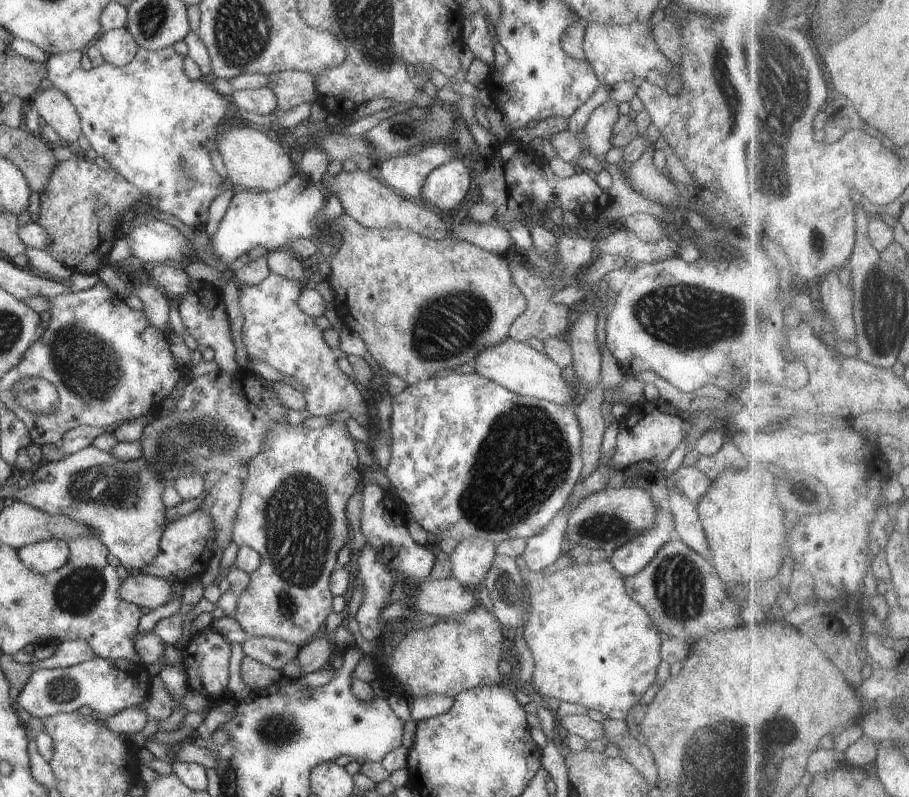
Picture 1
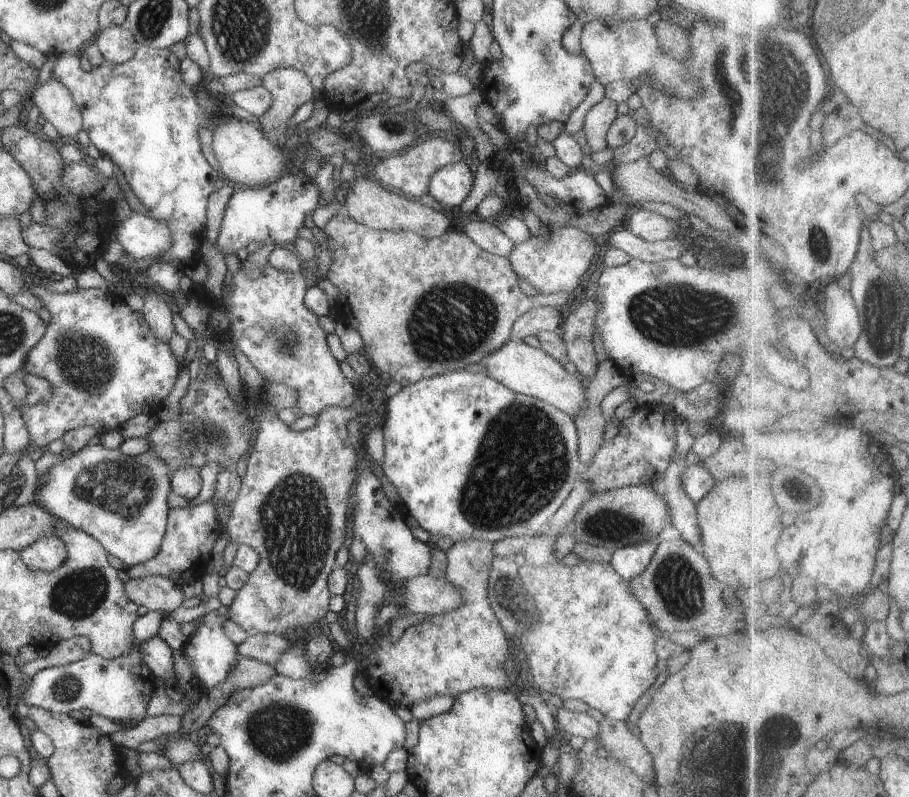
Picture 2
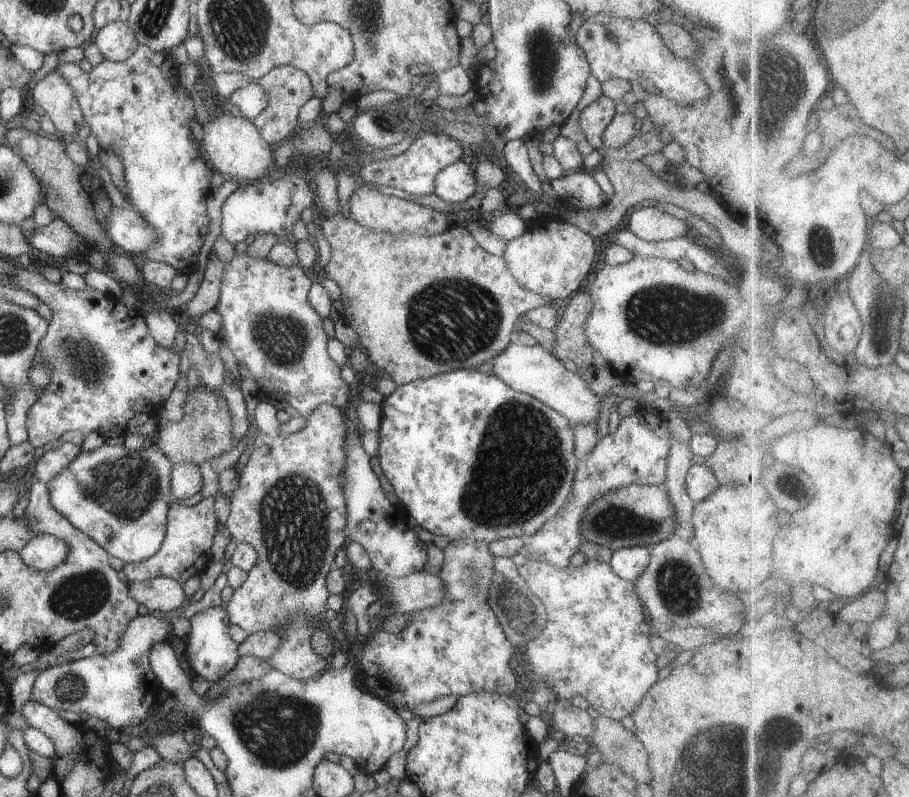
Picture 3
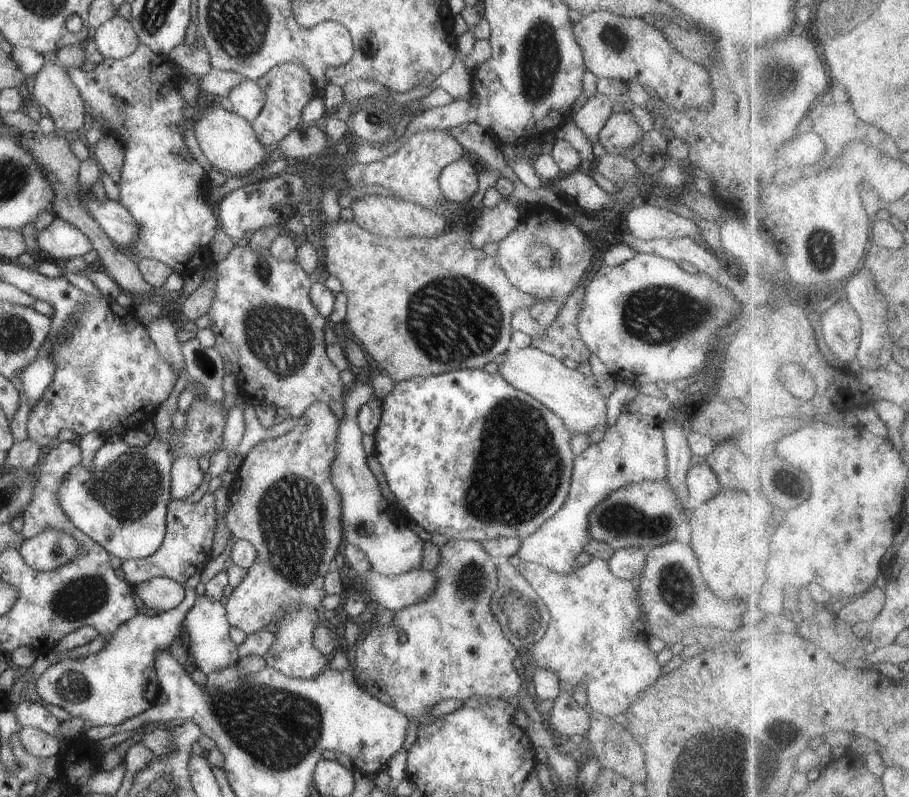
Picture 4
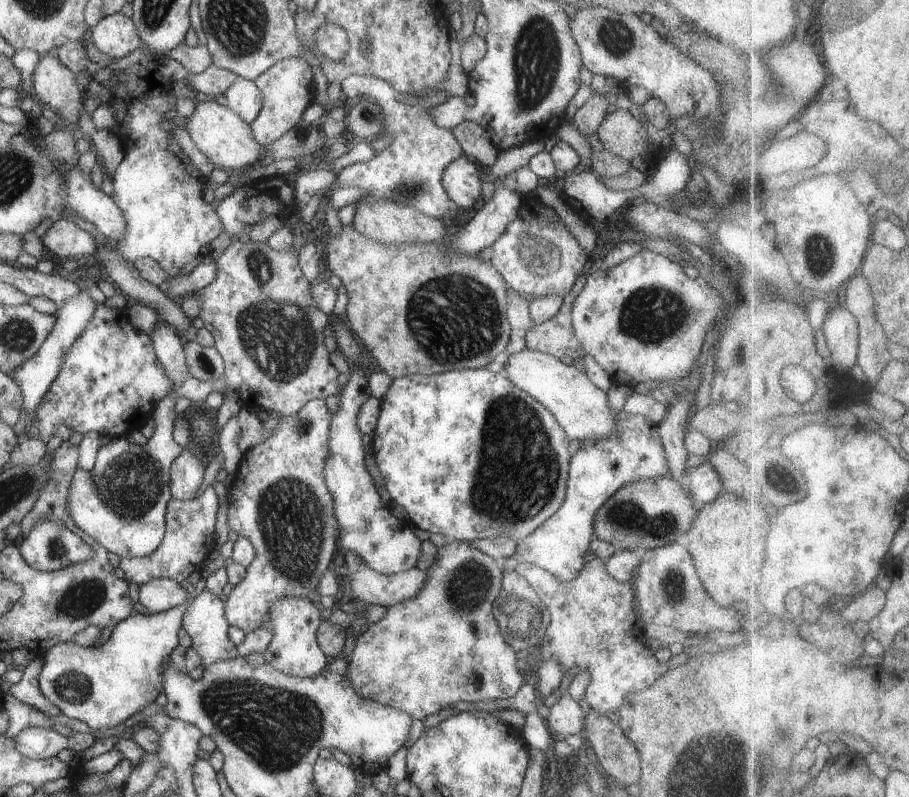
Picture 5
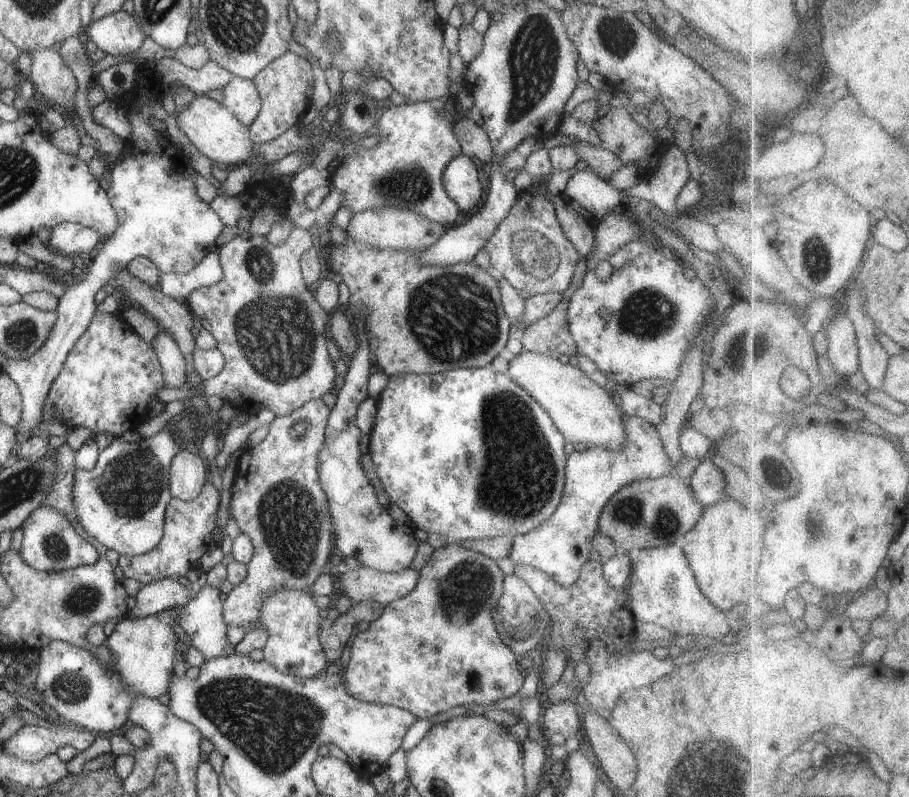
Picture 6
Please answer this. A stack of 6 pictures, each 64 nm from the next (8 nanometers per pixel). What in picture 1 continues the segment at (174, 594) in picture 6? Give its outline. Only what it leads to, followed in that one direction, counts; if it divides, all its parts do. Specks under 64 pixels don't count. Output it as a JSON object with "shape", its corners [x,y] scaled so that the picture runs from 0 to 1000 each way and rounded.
{"shape":[[[143,720],[139,728],[133,728],[130,745],[132,753],[147,758],[155,763],[165,763],[165,765],[187,758],[191,753],[190,733],[175,724],[166,721],[146,721]]]}

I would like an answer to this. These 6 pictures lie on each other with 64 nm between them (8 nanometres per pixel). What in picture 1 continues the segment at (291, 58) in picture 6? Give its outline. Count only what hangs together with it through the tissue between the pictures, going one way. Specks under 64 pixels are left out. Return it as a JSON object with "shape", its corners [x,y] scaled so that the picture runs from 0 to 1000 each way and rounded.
{"shape":[[[309,89],[294,95],[294,110],[304,120],[304,139],[317,139],[326,133],[351,125],[344,97],[331,89]]]}

